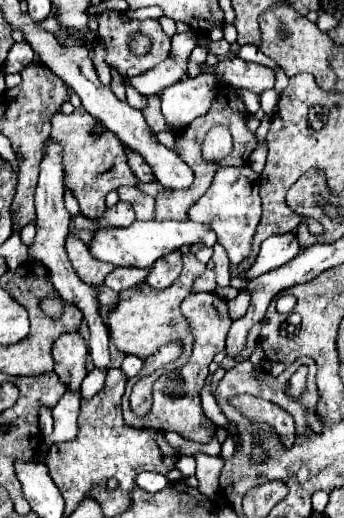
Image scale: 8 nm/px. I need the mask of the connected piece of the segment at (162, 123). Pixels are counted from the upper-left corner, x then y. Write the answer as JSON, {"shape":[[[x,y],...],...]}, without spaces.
{"shape":[[[148,96],[148,106],[142,110],[142,114],[154,132],[160,132],[166,128],[166,120],[158,108],[158,96]]]}

